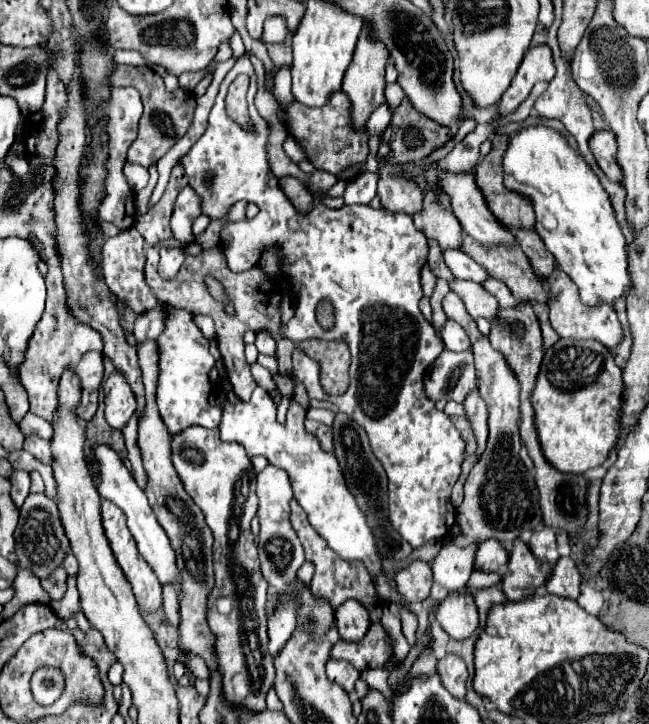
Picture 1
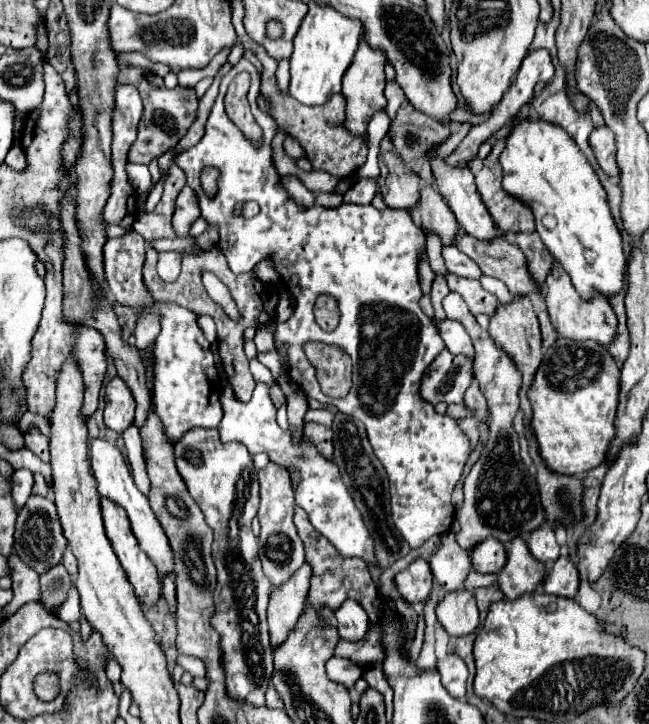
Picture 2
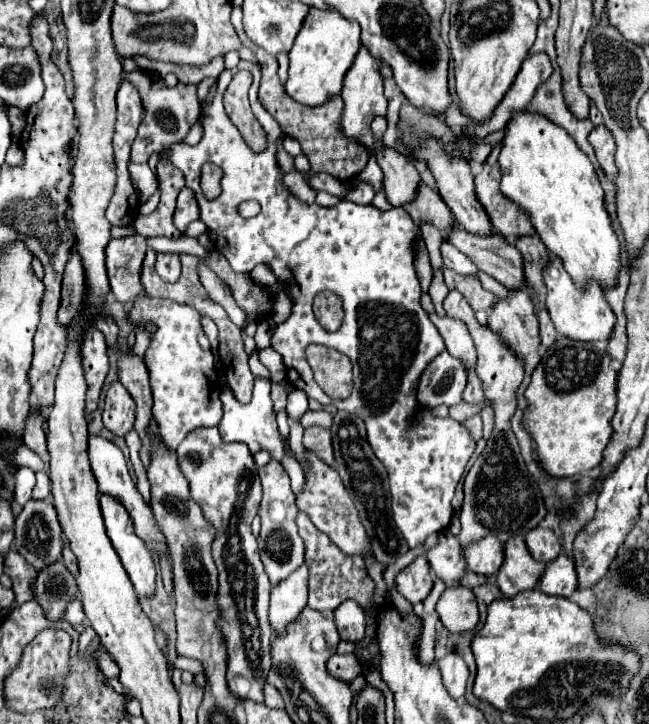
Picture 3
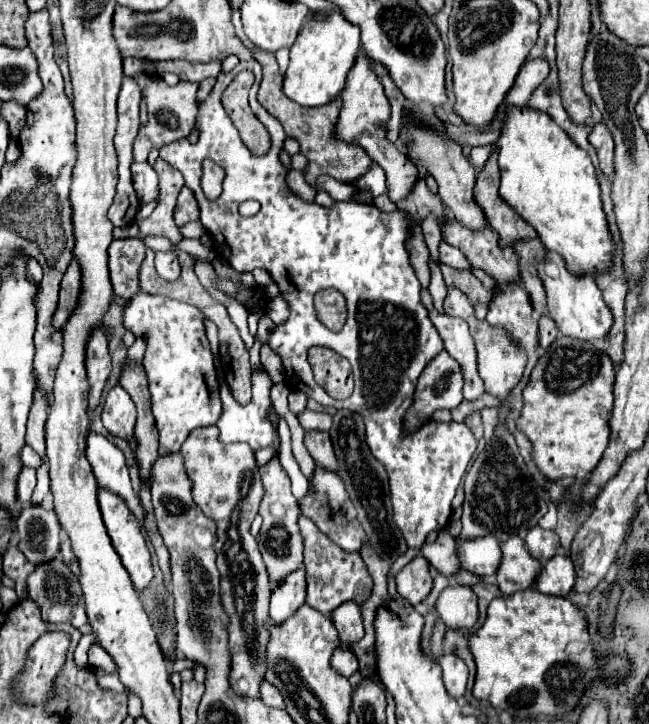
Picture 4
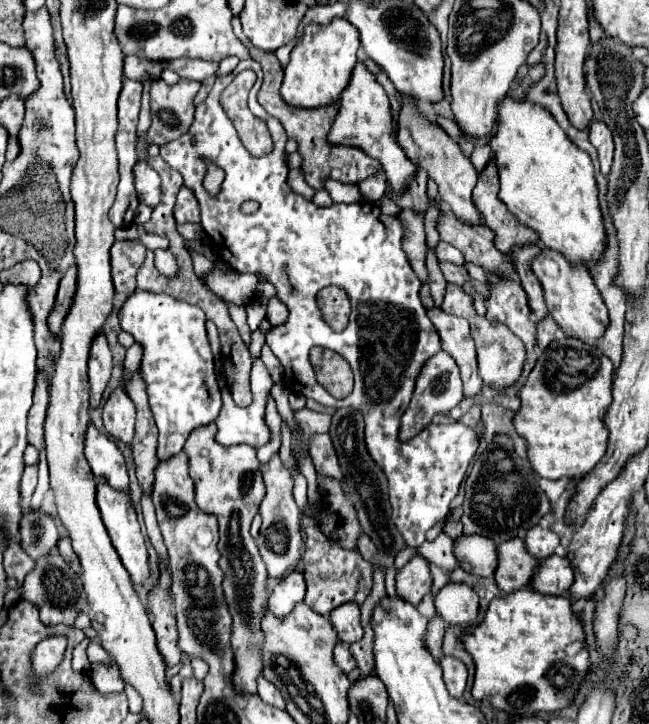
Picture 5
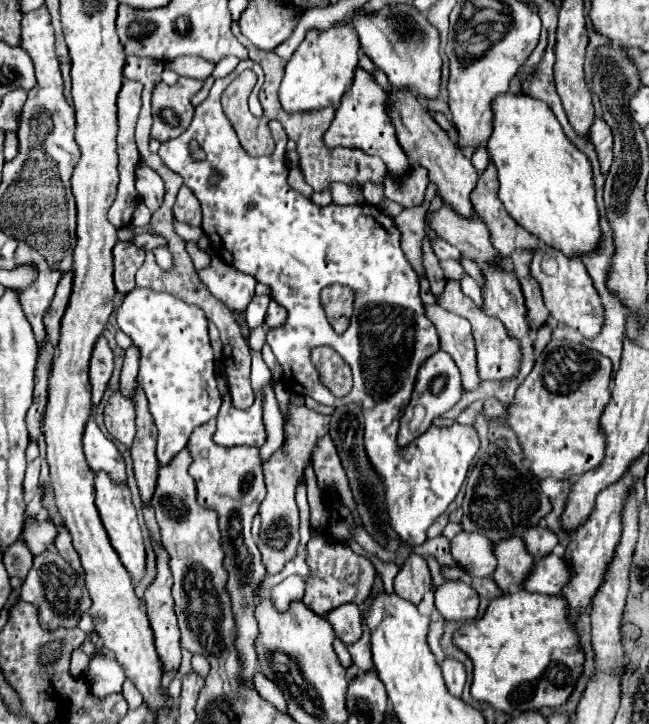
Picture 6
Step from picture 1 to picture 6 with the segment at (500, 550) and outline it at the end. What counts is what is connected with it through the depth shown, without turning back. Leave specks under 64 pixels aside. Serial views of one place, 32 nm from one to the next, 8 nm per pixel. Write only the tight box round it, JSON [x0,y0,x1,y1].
[450,532,496,576]

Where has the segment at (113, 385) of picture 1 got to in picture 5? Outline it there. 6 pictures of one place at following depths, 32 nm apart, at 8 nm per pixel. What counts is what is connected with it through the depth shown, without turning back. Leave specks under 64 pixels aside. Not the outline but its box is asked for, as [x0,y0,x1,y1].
[102,386,136,444]

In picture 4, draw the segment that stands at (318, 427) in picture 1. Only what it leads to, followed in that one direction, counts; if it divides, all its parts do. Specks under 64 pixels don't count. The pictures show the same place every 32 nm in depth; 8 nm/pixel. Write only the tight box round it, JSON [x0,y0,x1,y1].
[304,430,336,472]

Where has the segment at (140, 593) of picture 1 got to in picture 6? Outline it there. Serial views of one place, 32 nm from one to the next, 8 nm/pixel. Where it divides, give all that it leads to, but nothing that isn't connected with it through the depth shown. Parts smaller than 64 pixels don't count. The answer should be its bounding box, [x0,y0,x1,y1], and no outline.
[96,472,146,582]

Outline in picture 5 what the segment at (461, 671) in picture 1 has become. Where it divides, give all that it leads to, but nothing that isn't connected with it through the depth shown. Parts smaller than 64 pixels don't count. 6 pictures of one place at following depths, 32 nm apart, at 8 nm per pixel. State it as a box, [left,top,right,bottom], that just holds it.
[440,656,468,698]

